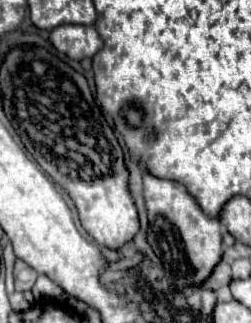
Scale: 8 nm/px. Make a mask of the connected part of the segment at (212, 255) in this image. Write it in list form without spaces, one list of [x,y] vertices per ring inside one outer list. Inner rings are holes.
[[[142,169],[144,179],[144,201],[148,209],[148,241],[154,253],[160,257],[162,265],[170,269],[174,277],[174,287],[198,285],[220,261],[222,253],[222,235],[220,221],[208,217],[198,201],[188,193],[188,189],[178,181],[168,181],[154,177],[148,169]]]

